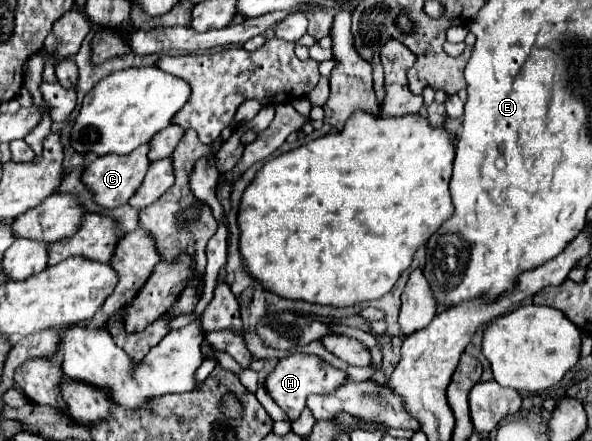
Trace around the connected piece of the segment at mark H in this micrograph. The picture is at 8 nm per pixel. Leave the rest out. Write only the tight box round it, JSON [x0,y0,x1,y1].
[265,353,345,421]

